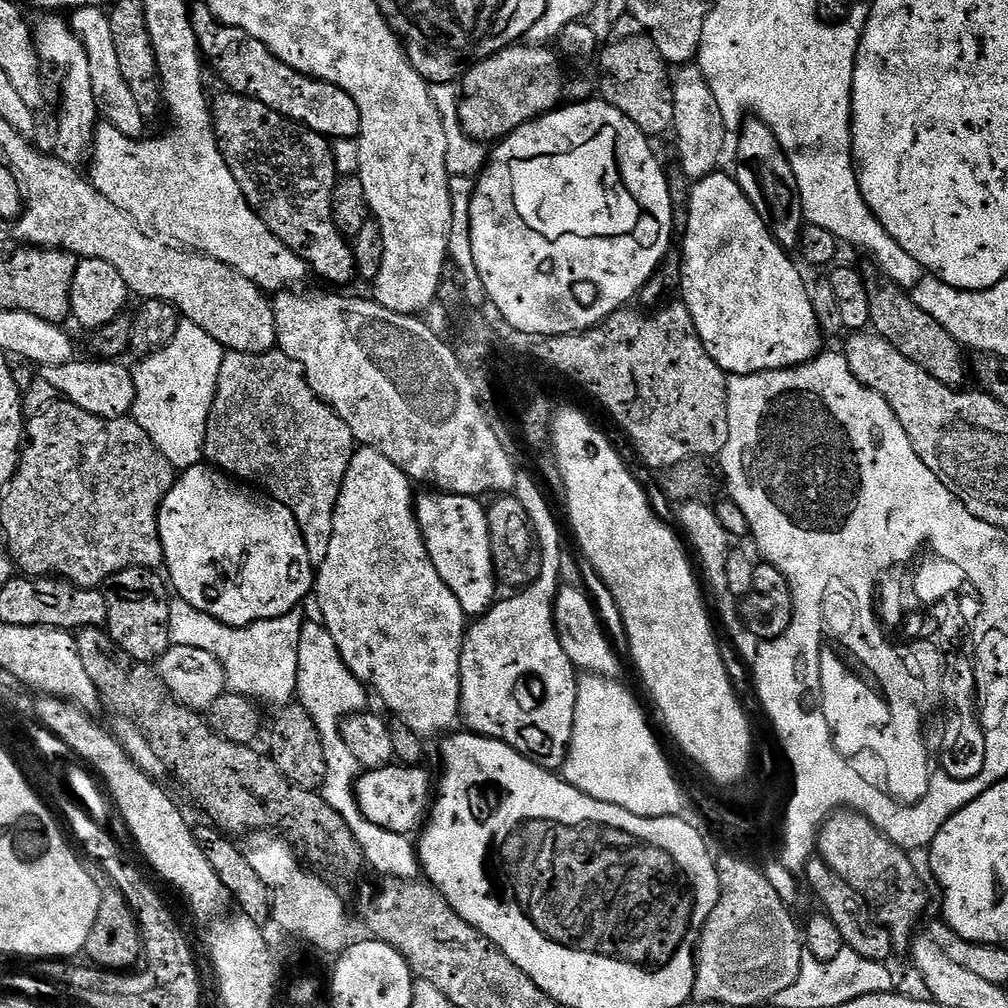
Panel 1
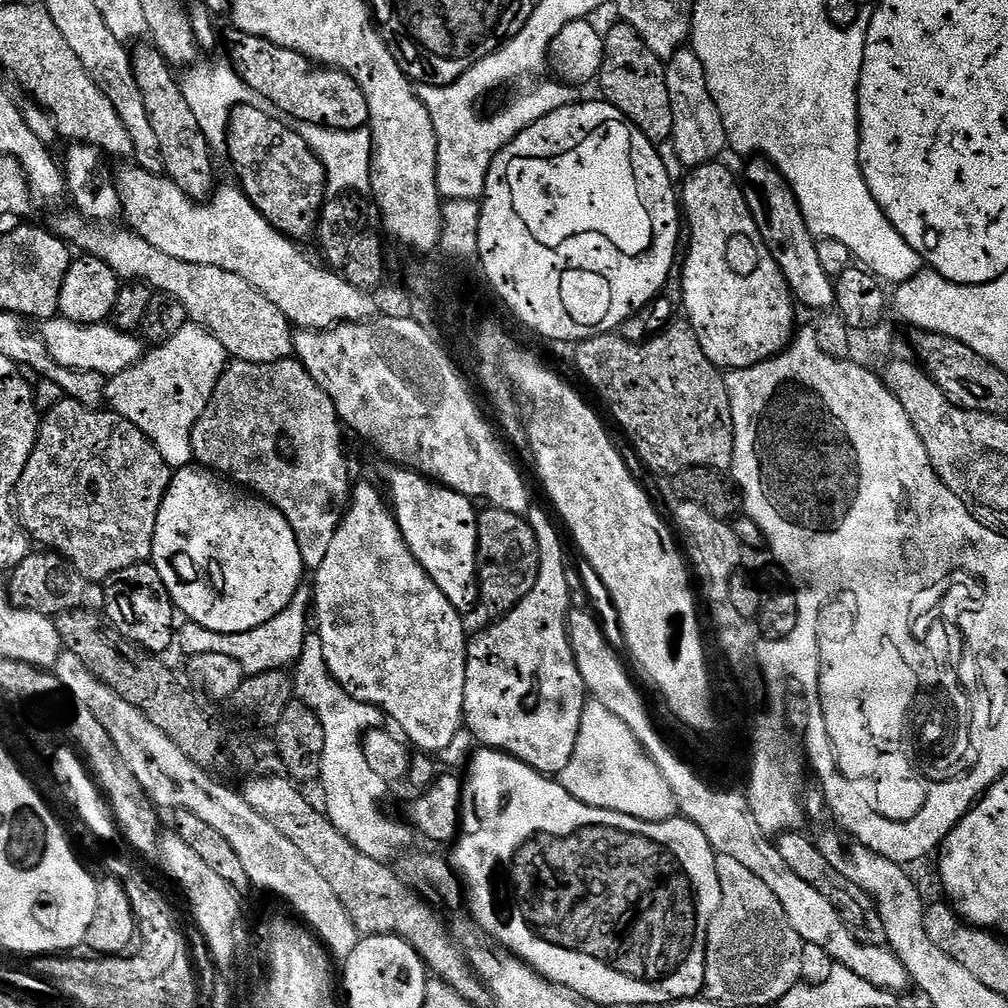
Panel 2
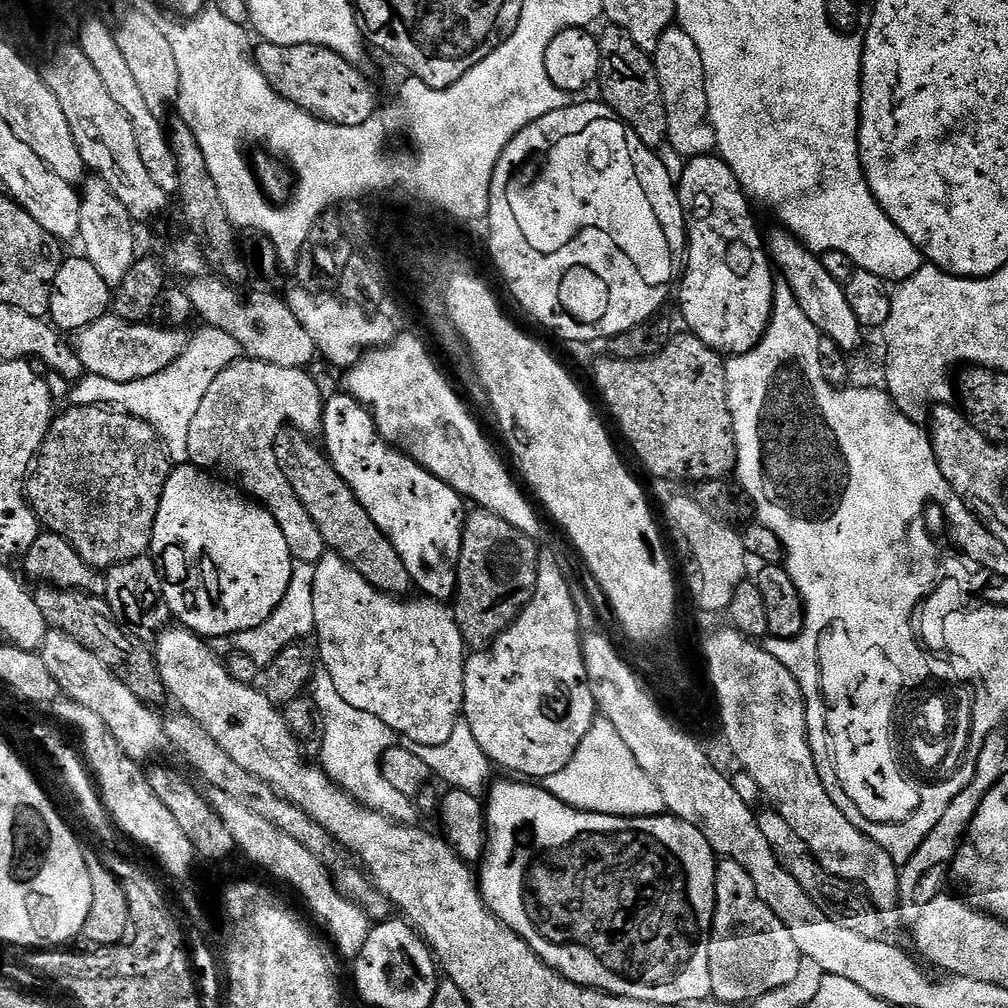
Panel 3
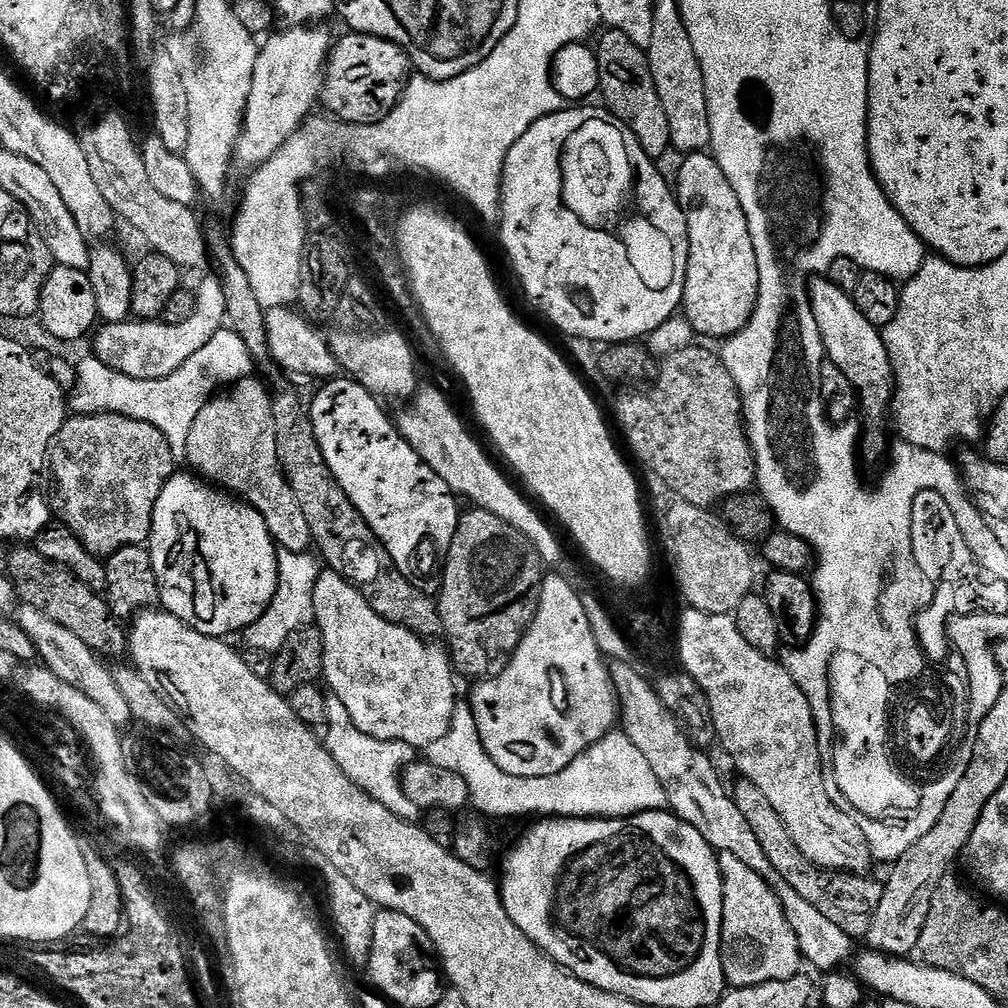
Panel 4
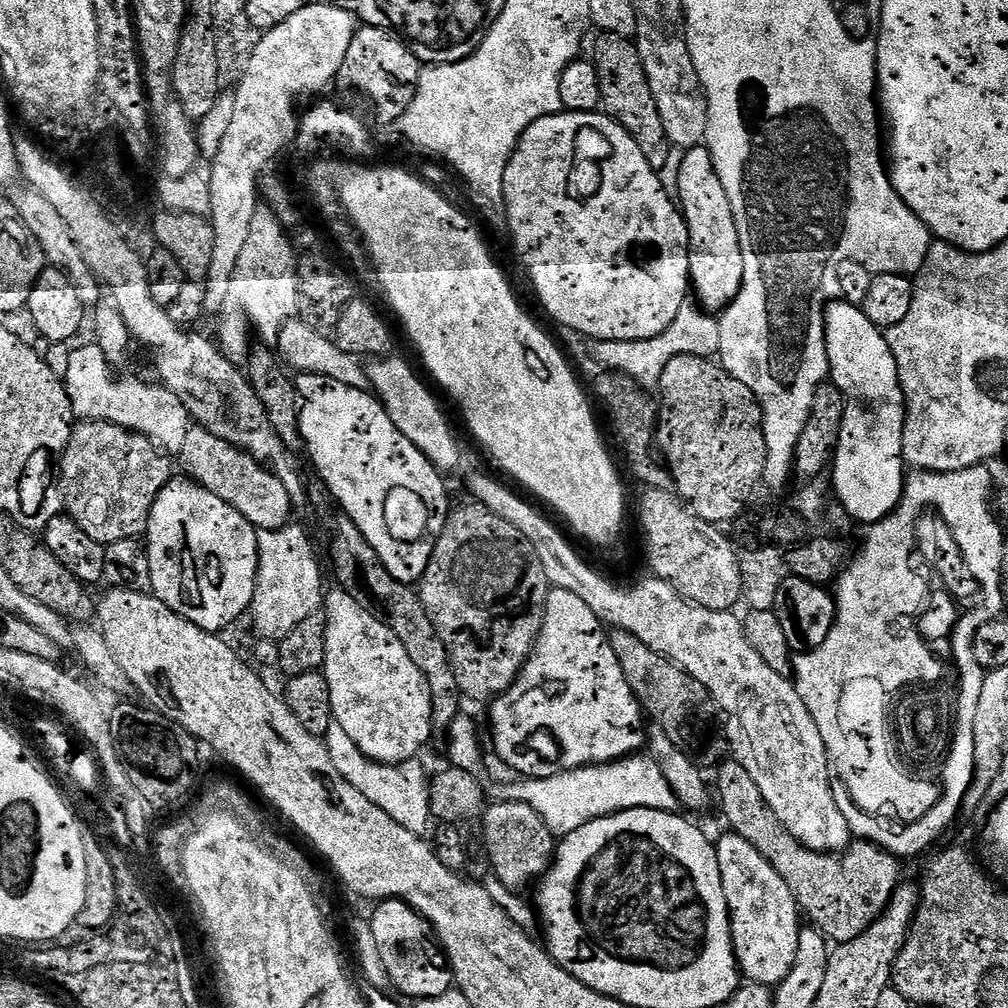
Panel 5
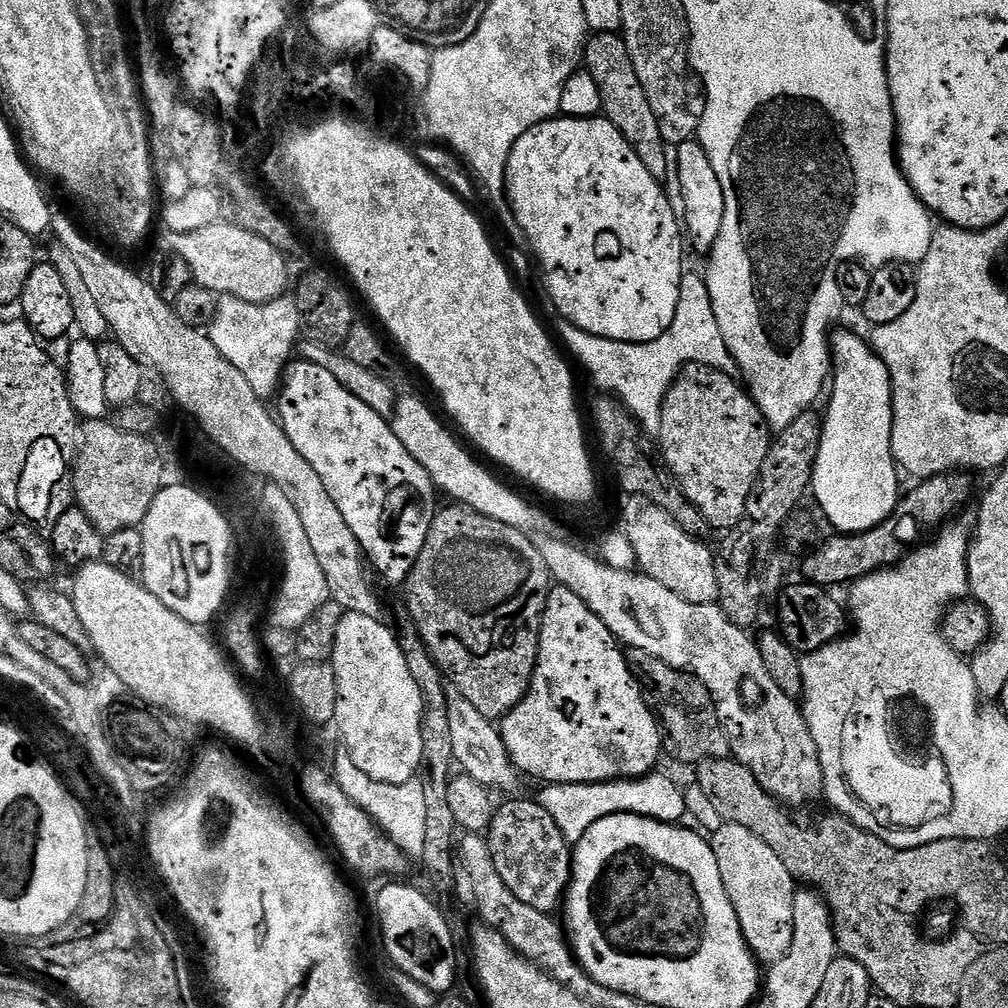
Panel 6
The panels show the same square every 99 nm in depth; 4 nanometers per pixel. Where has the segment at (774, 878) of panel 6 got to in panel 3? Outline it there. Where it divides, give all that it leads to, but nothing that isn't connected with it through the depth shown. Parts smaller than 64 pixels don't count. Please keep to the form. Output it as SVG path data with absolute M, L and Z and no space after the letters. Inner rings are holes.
M721 859L716 870L716 910L712 914L712 937L710 938L710 986L712 996L719 1000L721 1005L748 1004L751 1005L764 994L778 990L778 986L786 986L791 982L800 969L800 947L794 942L794 934L774 914L770 906L756 893L754 883L744 871L741 864L732 860Z

